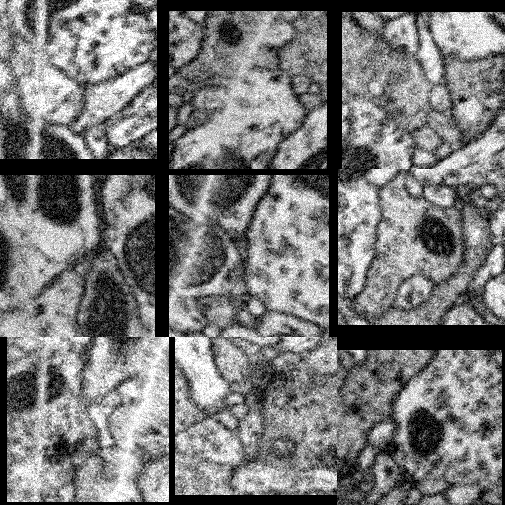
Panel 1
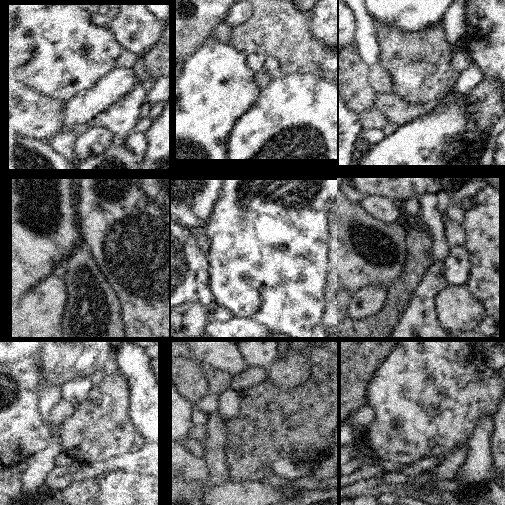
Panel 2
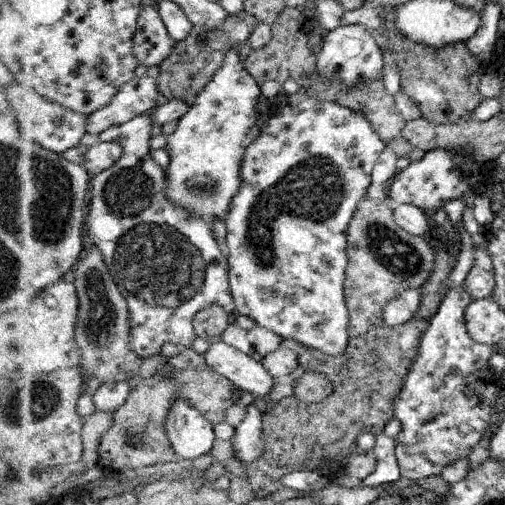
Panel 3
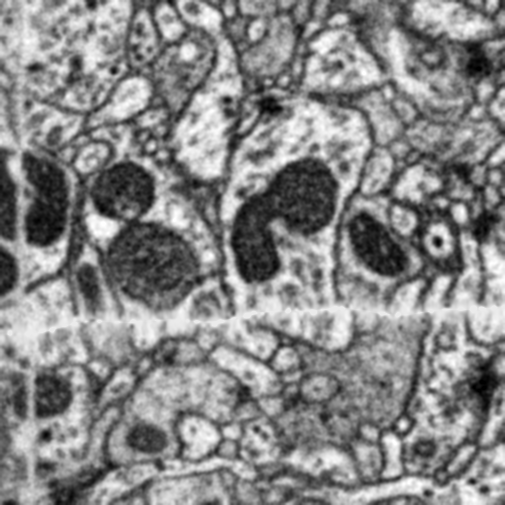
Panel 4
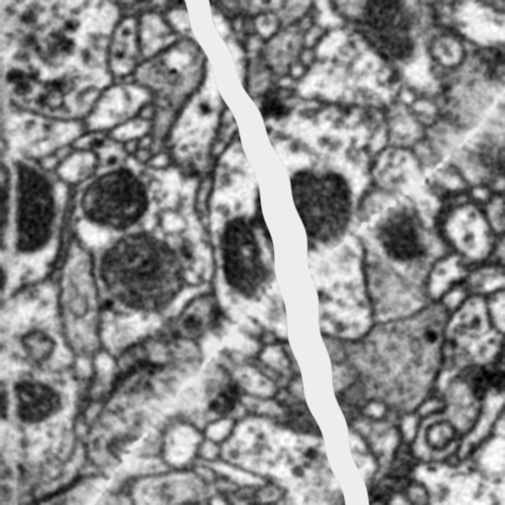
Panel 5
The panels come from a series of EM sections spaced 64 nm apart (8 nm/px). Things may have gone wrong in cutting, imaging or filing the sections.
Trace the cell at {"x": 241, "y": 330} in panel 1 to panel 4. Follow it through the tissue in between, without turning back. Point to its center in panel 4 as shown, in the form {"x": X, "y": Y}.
{"x": 260, "y": 378}

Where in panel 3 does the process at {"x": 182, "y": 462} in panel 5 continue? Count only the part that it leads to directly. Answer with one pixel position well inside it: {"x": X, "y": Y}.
{"x": 194, "y": 435}

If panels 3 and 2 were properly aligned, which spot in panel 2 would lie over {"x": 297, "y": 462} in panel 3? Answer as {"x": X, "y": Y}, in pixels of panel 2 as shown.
{"x": 277, "y": 447}

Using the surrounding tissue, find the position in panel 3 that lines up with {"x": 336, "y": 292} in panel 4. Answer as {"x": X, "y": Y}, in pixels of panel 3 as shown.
{"x": 341, "y": 290}

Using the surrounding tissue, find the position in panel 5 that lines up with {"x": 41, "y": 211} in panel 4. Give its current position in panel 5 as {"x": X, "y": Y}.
{"x": 32, "y": 219}

